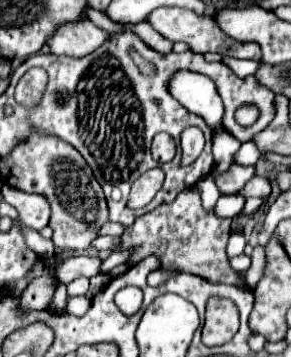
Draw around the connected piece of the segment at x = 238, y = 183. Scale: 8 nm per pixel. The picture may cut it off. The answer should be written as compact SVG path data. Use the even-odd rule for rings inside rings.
M235 164L229 172L215 174L213 178L215 178L215 184L217 184L219 192L229 196L229 194L237 194L245 186L245 182L249 178L253 178L253 176L255 176L255 166L239 166L239 164Z

